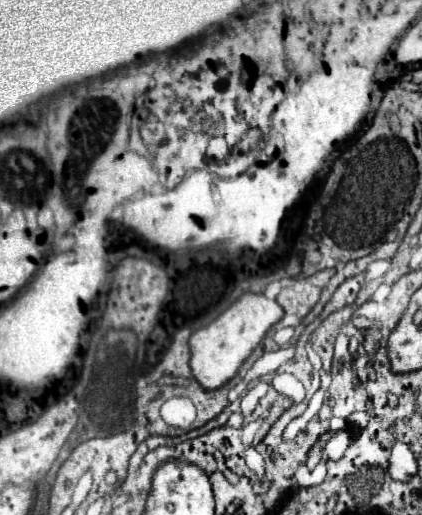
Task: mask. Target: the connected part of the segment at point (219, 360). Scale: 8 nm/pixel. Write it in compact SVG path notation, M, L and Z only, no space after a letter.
M243 294L235 304L231 304L223 314L219 314L213 322L193 332L189 338L191 346L191 372L195 374L201 386L207 390L215 390L231 380L239 366L251 356L251 352L261 344L269 328L279 322L283 316L283 308L275 302L265 298L263 294Z

